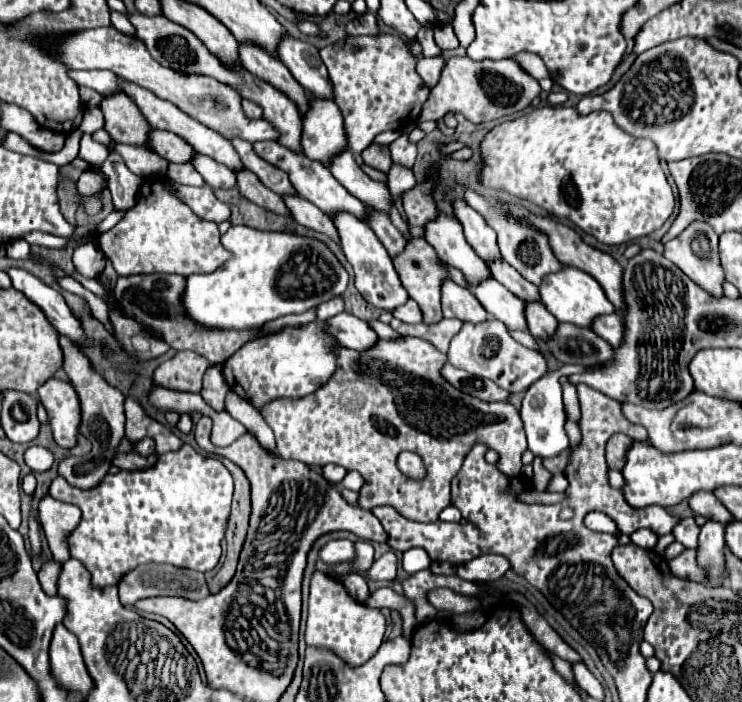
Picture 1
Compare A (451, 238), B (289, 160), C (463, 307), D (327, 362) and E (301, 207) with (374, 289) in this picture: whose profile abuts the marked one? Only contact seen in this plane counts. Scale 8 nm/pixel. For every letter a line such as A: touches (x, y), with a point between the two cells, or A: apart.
A: apart
B: touches (350, 214)
C: apart
D: apart
E: touches (337, 231)

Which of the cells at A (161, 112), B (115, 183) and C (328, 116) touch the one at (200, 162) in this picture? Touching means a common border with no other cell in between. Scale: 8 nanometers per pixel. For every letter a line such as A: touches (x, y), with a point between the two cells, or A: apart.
A: touches (217, 161)
B: apart
C: apart

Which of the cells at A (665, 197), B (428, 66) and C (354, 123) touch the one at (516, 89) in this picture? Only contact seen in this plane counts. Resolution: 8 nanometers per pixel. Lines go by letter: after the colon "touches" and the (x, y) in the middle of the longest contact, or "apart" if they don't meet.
A: touches (514, 116)
B: touches (438, 76)
C: touches (423, 104)

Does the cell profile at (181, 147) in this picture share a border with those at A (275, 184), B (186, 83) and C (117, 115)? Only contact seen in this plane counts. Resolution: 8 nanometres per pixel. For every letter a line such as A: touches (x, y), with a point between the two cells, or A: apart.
A: apart
B: apart
C: touches (149, 139)

